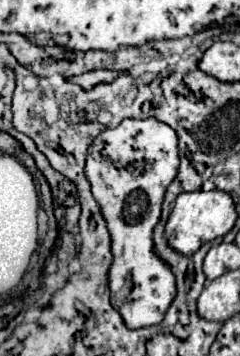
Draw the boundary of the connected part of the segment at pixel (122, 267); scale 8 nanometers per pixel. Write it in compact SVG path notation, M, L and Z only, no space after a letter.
M124 119L118 127L106 129L100 133L94 143L88 149L88 159L86 159L86 177L92 185L94 199L98 201L102 215L108 223L108 231L112 237L112 253L114 253L114 263L110 267L110 301L114 309L124 317L126 327L130 329L140 329L140 327L150 327L158 325L164 319L164 313L168 311L174 295L176 295L176 279L174 273L166 263L162 263L156 253L154 253L154 243L152 243L152 231L160 219L160 207L164 193L168 185L174 181L178 175L178 137L176 131L154 119Z

